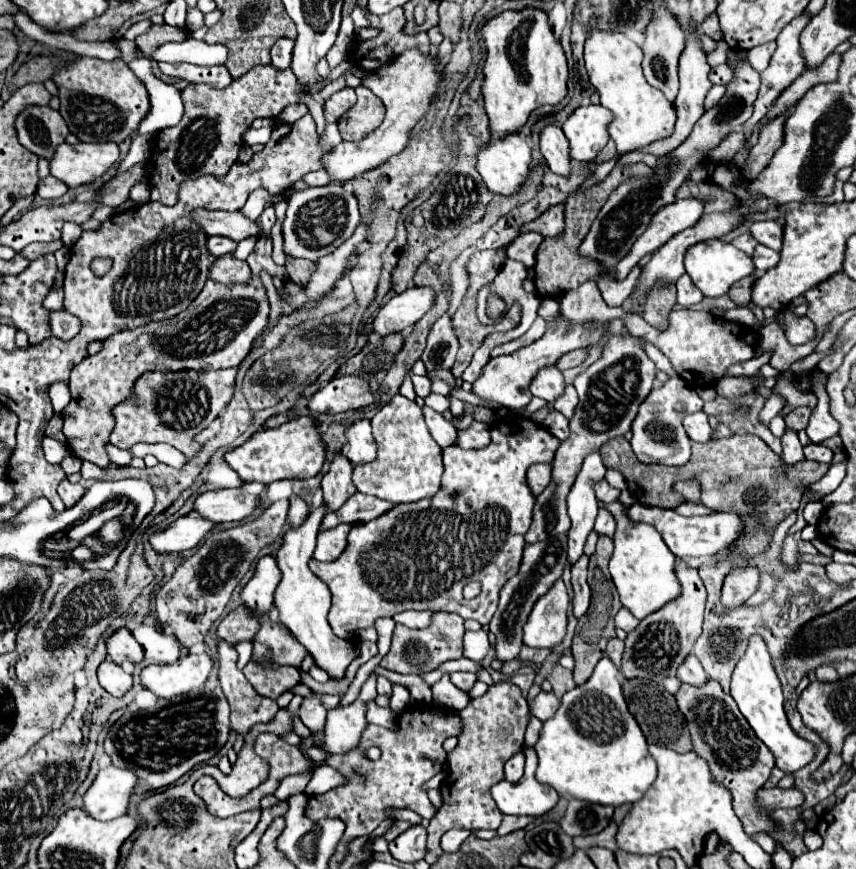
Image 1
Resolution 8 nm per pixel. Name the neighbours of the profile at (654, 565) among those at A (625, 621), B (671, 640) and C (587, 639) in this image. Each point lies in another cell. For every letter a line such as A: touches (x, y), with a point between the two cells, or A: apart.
A: touches (631, 612)
B: touches (672, 598)
C: touches (610, 574)

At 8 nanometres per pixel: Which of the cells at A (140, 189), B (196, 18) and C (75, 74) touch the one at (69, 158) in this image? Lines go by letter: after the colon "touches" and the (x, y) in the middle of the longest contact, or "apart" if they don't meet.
A: apart
B: apart
C: touches (99, 142)

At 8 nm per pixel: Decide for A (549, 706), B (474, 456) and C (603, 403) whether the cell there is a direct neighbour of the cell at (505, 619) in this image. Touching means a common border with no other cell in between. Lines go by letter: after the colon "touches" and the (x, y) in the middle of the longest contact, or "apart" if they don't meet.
A: apart
B: touches (506, 582)
C: touches (559, 534)

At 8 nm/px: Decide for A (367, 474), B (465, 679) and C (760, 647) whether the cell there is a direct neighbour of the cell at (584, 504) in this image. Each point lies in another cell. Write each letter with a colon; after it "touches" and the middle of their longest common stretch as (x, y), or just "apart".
A: apart
B: apart
C: apart

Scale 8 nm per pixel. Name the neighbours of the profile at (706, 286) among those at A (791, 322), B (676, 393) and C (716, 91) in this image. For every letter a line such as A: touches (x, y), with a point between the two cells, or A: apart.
A: apart
B: apart
C: apart

